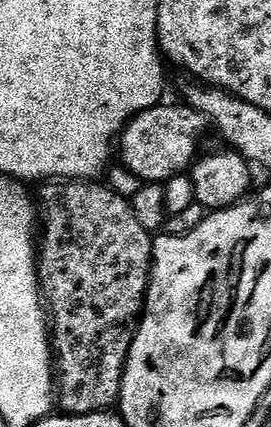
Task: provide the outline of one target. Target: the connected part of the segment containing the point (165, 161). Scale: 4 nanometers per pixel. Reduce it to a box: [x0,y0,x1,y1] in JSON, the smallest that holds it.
[120,102,208,185]

